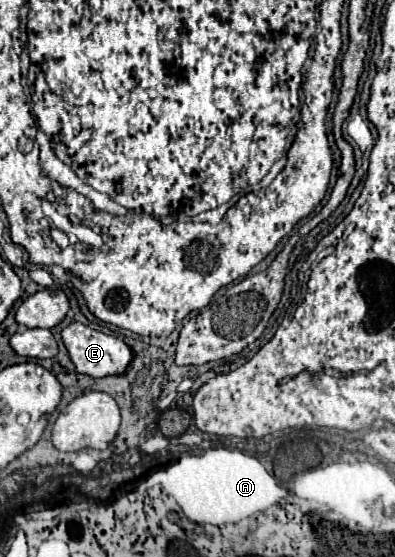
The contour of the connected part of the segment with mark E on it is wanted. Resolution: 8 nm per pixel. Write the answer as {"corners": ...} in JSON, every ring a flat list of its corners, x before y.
{"corners":[[70,323,62,331,62,339,64,339,64,345,66,345,68,353,70,353,72,363,76,365,76,371,84,373,84,375,90,375,90,377,120,375,120,373,126,371,126,367,132,361,132,351,122,339,106,335,106,333,100,333,100,331,94,331,90,327,82,325,82,323]]}

